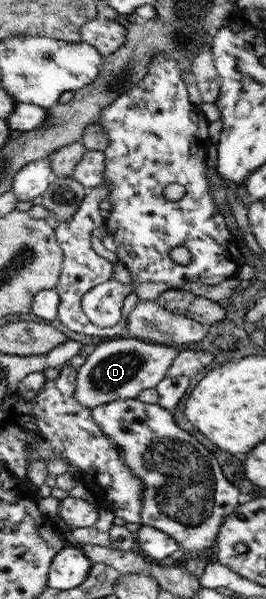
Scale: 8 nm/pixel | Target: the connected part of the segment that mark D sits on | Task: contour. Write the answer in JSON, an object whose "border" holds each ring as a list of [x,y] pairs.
{"border":[[[128,337],[108,338],[77,368],[74,397],[90,410],[115,399],[135,399],[140,390],[153,388],[164,377],[177,354],[179,350],[168,345]]]}

